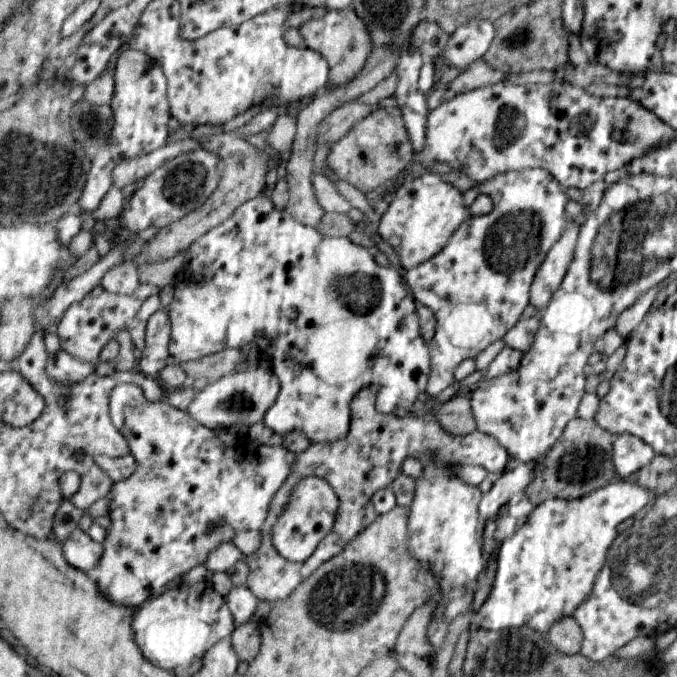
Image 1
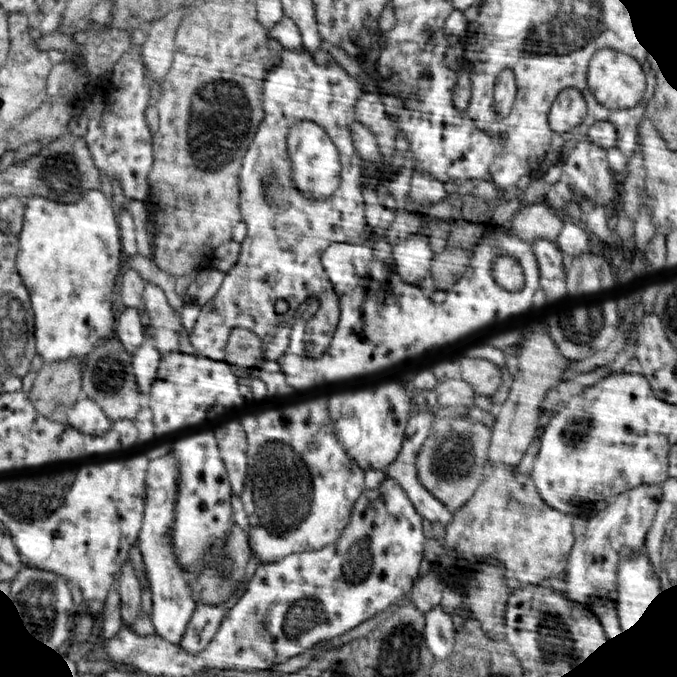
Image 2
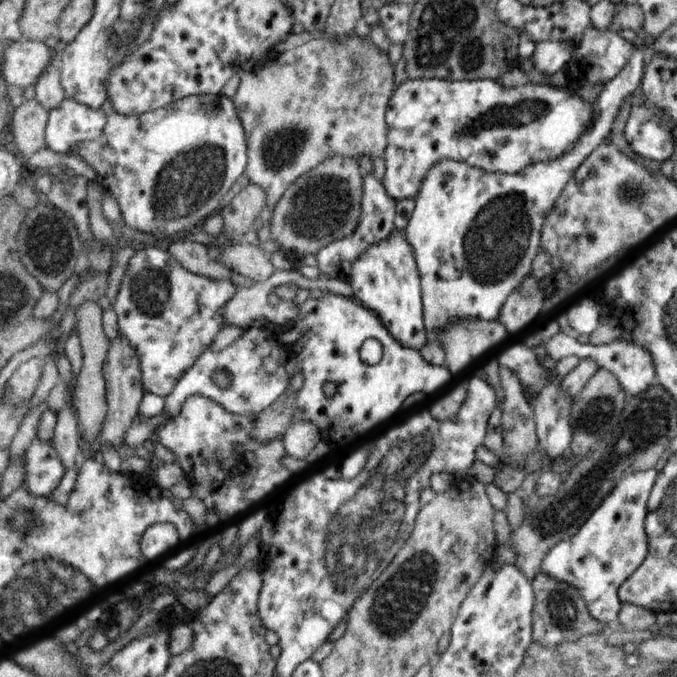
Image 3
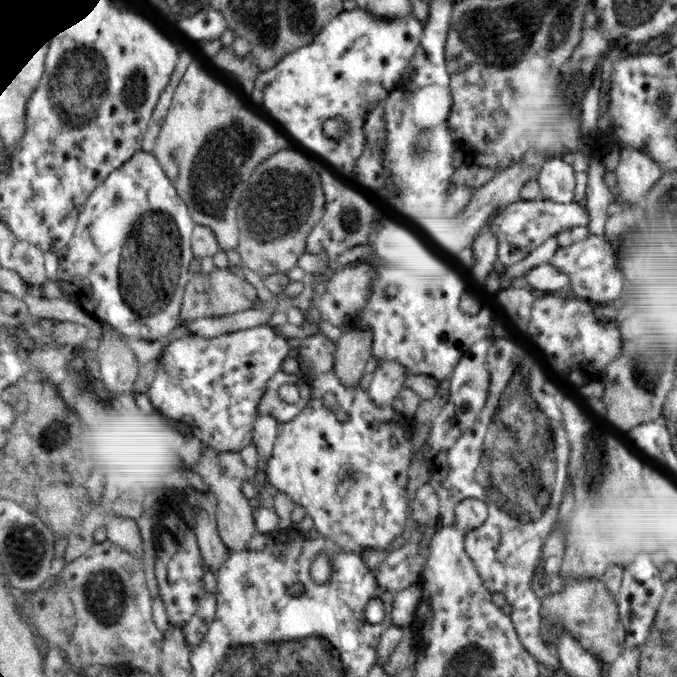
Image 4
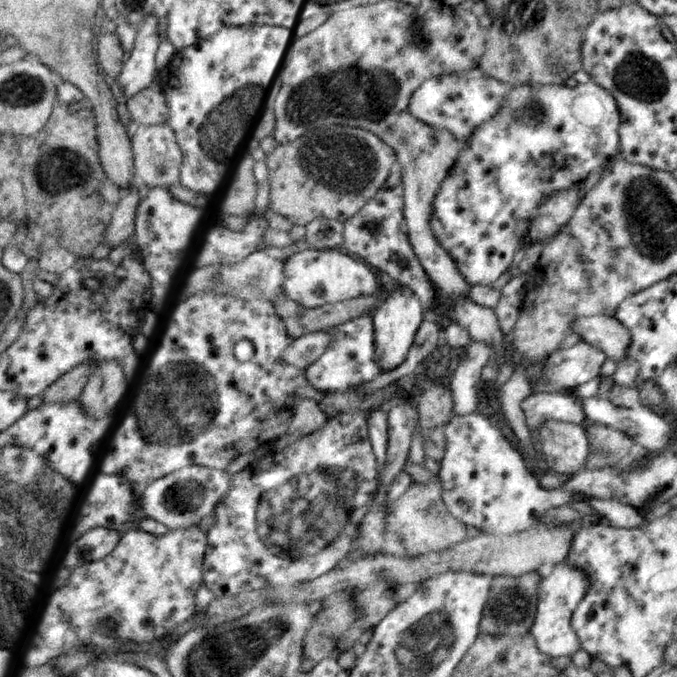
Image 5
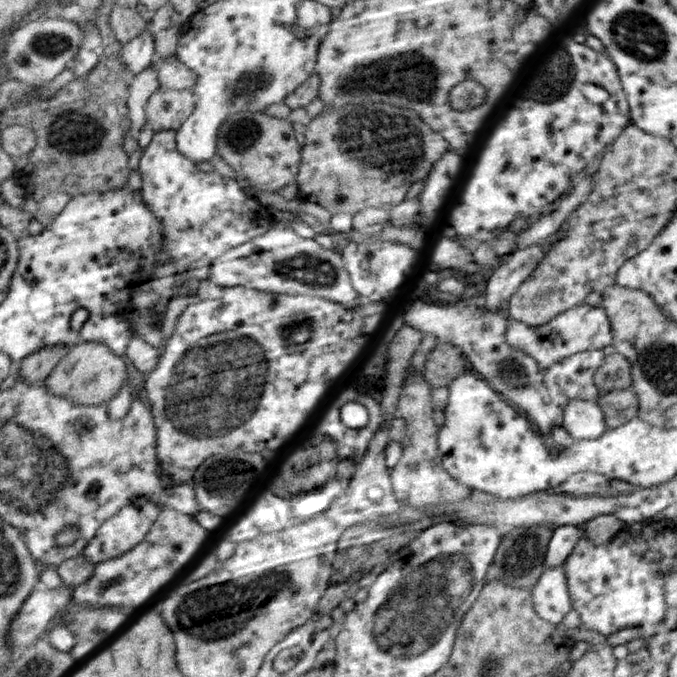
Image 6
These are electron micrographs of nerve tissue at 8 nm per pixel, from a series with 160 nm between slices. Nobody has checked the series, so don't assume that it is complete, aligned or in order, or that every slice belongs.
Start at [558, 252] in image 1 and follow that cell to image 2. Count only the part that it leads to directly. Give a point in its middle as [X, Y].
[232, 439]

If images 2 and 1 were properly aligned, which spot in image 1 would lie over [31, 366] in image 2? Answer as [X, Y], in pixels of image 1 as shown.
[641, 516]

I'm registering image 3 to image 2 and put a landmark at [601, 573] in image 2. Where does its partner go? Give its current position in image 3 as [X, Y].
[224, 39]

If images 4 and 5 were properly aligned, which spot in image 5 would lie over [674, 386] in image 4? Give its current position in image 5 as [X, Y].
[518, 581]

